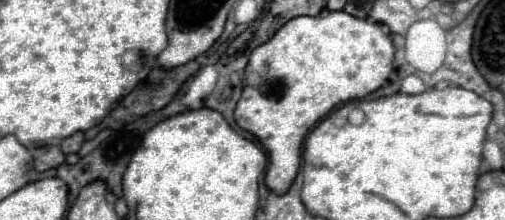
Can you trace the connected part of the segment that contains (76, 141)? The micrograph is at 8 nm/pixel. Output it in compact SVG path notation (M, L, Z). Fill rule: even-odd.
M76 132L76 134L68 136L66 140L62 140L60 148L62 148L64 154L72 154L72 152L78 152L82 144L84 144L84 134L82 132Z

